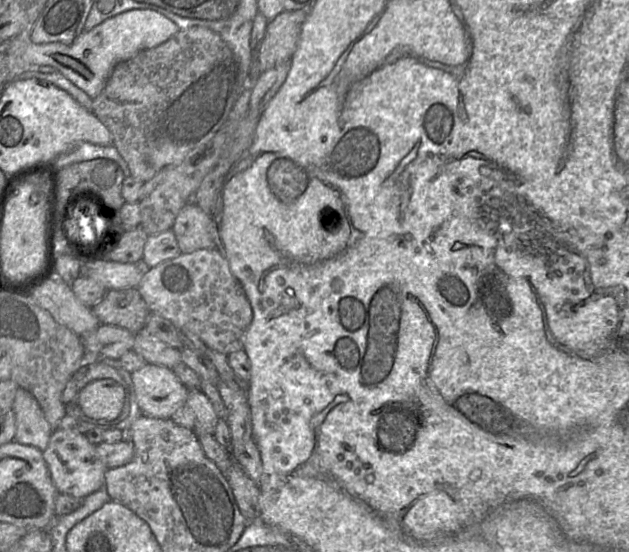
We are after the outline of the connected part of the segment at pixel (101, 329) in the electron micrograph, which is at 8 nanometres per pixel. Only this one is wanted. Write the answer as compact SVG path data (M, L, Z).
M100 324L95 330L84 335L82 342L86 352L119 360L134 345L134 333L127 329Z

